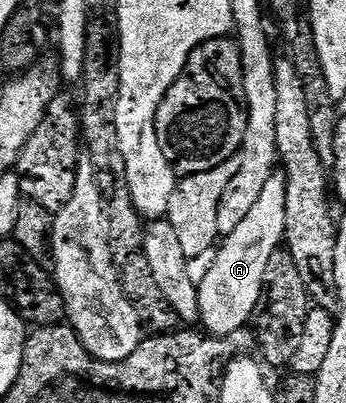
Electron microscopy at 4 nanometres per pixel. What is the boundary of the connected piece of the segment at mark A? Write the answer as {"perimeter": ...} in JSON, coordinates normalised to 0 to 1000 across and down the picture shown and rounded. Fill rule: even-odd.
{"perimeter":[[[795,427],[763,457],[717,536],[705,536],[705,546],[694,546],[694,556],[639,593],[618,653],[598,665],[584,700],[578,690],[569,702],[572,784],[581,806],[595,806],[610,831],[676,829],[714,806],[711,797],[720,801],[737,787],[763,739],[763,670],[827,588],[824,504],[827,434]]]}

